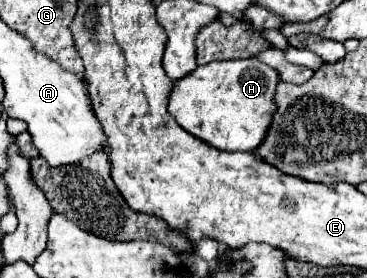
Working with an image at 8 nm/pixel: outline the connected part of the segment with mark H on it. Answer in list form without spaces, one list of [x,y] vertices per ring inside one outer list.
[[[258,59],[212,61],[174,83],[168,113],[182,129],[220,151],[254,151],[274,115],[278,73]]]

